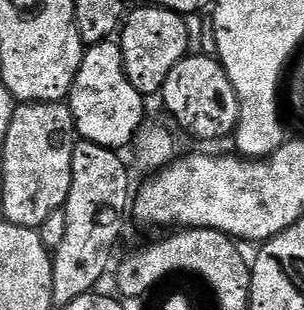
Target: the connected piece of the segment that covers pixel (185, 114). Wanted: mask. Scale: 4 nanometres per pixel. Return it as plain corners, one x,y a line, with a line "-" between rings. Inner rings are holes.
189,53
166,76
162,91
164,106
172,113
172,118
188,134
212,142
215,138
235,135
240,119
240,101
238,92
224,71
224,66
215,57
207,58
204,54

